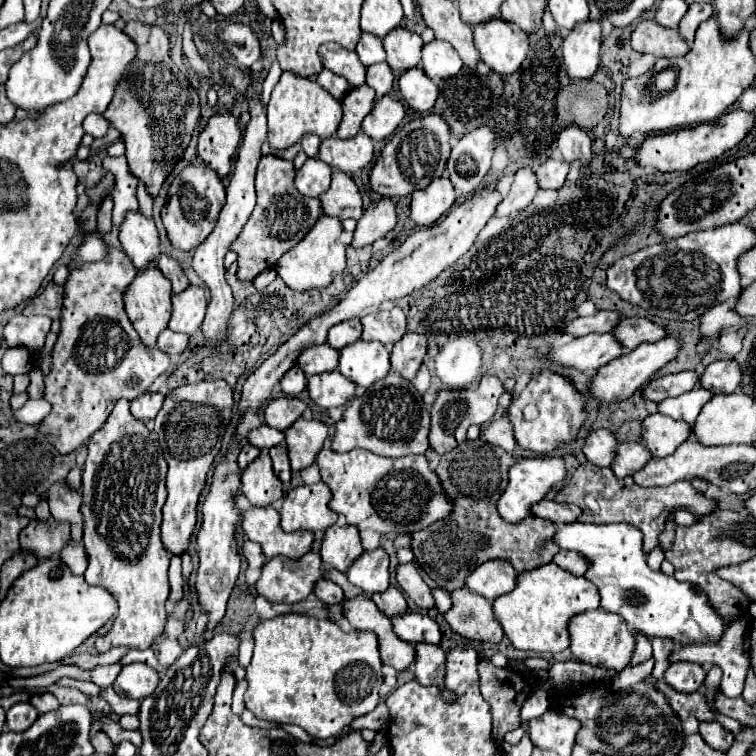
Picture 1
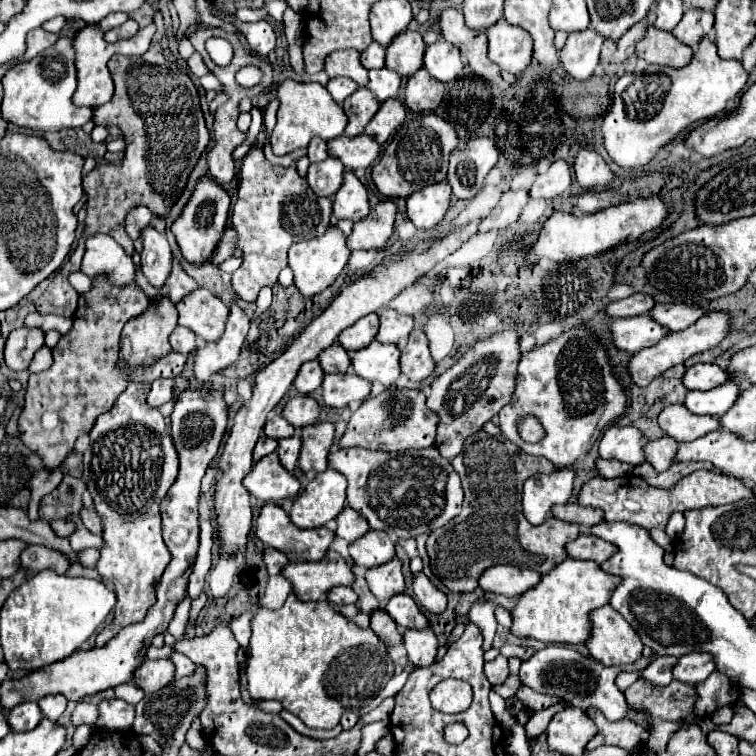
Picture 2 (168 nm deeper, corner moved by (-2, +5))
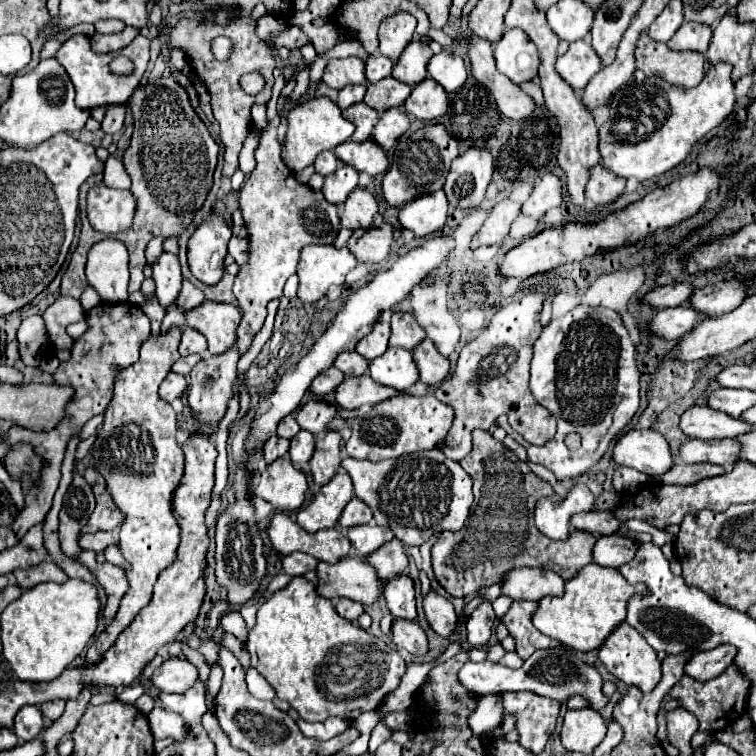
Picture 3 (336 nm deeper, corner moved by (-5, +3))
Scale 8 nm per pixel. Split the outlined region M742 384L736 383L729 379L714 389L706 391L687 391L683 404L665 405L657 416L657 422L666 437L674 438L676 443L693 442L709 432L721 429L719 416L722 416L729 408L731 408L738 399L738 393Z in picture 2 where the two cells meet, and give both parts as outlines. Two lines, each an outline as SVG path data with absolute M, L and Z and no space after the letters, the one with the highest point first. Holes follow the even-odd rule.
M730 378L711 390L687 391L683 405L690 413L719 417L737 401L741 387Z
M683 404L665 405L657 422L666 437L676 443L693 442L709 432L721 429L719 417L690 413Z

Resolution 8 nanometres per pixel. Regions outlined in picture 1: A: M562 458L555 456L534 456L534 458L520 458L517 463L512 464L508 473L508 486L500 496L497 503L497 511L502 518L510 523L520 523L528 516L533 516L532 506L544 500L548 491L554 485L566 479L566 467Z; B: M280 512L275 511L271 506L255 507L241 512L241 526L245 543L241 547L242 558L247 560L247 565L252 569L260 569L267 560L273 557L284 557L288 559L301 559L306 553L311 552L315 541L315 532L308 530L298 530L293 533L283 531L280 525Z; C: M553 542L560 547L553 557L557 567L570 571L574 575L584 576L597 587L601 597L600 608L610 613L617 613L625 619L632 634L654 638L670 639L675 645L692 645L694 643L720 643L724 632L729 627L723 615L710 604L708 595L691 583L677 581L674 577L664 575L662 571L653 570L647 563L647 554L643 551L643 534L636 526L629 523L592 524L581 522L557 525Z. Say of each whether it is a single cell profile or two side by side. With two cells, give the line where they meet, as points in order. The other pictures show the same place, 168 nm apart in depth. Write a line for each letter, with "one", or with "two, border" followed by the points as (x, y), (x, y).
A: one
B: two, border (245, 538), (257, 543), (267, 559)
C: two, border (560, 549), (577, 550), (587, 559), (588, 568), (584, 575)

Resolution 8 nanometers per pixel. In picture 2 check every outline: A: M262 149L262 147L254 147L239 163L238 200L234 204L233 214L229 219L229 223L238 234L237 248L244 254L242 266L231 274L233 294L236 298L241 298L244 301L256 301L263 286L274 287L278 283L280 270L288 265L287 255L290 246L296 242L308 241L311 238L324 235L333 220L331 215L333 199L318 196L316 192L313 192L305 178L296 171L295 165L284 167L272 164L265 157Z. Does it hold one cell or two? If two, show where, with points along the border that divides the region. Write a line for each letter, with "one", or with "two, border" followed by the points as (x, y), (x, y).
A: one

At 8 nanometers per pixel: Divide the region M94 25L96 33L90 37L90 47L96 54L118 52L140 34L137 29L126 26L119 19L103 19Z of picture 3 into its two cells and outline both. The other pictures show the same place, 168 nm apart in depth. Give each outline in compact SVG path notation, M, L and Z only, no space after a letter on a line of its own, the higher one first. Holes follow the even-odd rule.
M103 19L94 23L95 31L99 34L115 34L125 29L126 24L119 19Z
M126 26L124 30L115 34L95 33L90 37L90 47L96 54L118 52L121 48L125 48L129 43L132 43L132 40L139 34L140 32L137 29L130 26Z

